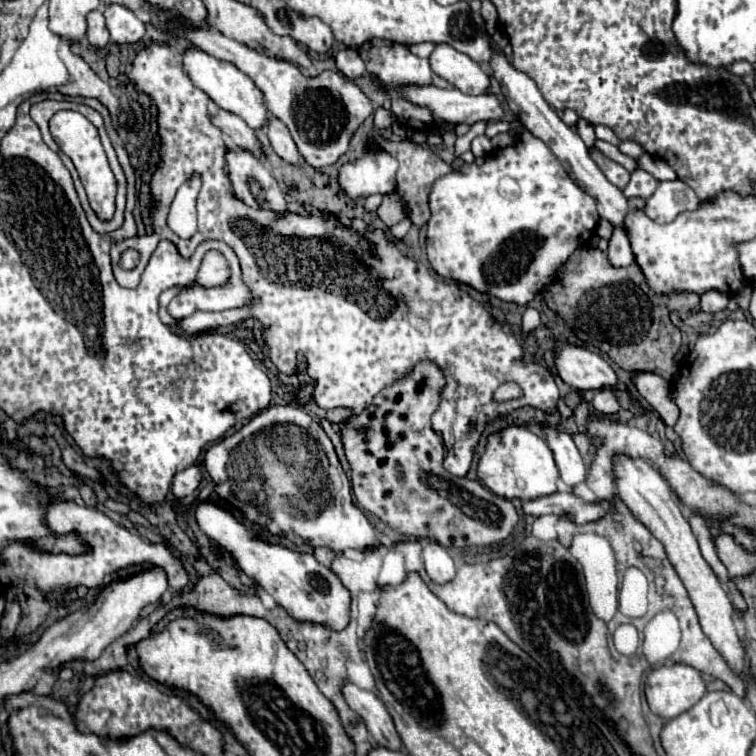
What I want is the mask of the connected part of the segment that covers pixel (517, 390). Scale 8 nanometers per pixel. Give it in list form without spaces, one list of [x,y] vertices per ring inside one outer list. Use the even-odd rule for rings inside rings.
[[[514,382],[501,385],[494,393],[493,399],[498,402],[507,401],[523,396],[522,389]]]

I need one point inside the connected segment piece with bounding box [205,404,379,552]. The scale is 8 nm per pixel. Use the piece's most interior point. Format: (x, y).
(259, 479)

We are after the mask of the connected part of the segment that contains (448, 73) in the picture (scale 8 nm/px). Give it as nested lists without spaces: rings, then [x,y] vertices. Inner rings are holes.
[[[437,44],[429,56],[429,64],[437,76],[445,78],[451,86],[459,88],[465,94],[483,94],[489,90],[489,76],[485,74],[485,70],[477,62],[473,62],[469,56],[465,56],[463,52],[457,52],[449,44]]]

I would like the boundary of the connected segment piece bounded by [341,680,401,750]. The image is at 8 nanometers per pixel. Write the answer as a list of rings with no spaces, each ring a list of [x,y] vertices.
[[[347,680],[343,684],[341,692],[343,692],[349,708],[363,718],[375,744],[391,748],[391,750],[399,750],[399,746],[401,746],[399,734],[393,726],[393,720],[385,708],[385,704],[379,700],[379,696],[375,696],[373,692],[361,690],[351,680]]]

